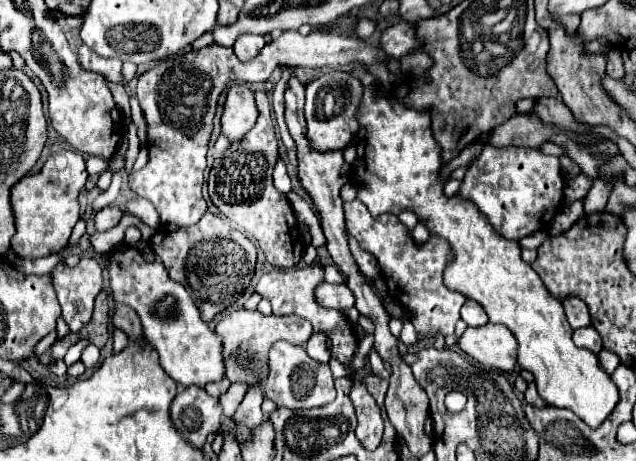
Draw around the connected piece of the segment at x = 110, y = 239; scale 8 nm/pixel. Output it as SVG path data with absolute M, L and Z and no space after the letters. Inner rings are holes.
M125 214L123 220L119 222L119 226L115 226L115 228L111 228L107 232L95 232L95 234L89 236L89 242L91 242L93 250L99 252L99 254L109 254L115 248L115 244L121 244L123 242L123 234L129 228L129 224L139 226L143 230L143 238L149 240L149 234L147 232L151 232L151 230L145 224L141 224L139 220L135 220L135 216L127 216Z

